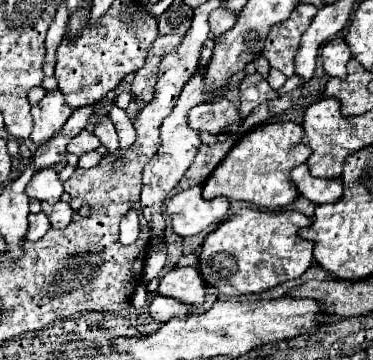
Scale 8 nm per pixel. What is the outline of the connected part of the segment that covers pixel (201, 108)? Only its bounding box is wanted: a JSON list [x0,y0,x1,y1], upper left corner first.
[189,98,241,134]

